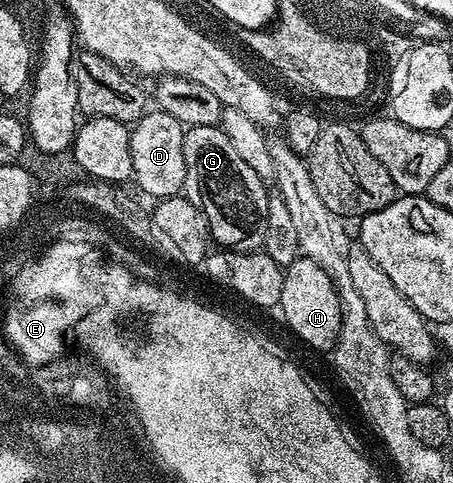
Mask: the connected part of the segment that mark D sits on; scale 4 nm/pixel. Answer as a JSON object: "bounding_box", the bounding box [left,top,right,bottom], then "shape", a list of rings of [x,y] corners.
{"bounding_box":[130,111,186,199],"shape":[[[161,111],[143,112],[130,129],[132,181],[153,199],[179,196],[186,187],[184,167],[184,126],[170,114]]]}

